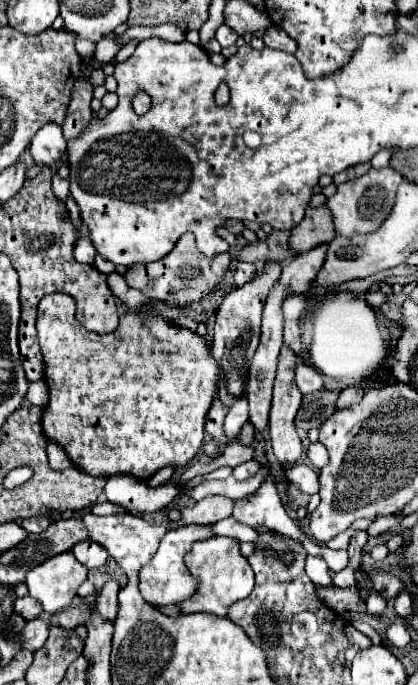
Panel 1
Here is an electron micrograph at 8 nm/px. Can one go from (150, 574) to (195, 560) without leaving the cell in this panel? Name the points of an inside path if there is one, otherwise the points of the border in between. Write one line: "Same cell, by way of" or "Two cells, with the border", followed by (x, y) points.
Two cells, with the border (176, 605), (184, 600), (189, 600), (196, 591), (197, 580), (188, 572), (184, 564), (184, 556), (192, 549), (196, 542), (206, 541), (215, 536)

